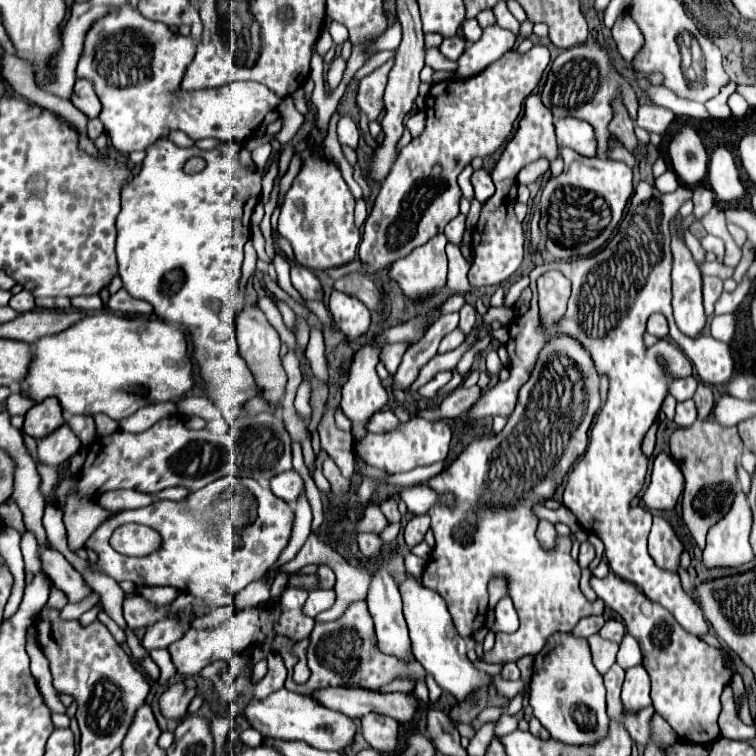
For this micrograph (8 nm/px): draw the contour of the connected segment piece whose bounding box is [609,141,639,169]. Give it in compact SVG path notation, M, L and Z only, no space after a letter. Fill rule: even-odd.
M615 141L615 145L613 145L609 157L615 159L615 161L623 161L623 163L627 163L631 169L637 169L637 165L639 165L639 163L635 161L635 157L633 157L633 155L623 147L623 145L619 145L617 141Z

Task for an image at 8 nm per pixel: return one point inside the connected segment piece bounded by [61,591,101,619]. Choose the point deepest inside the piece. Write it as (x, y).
(72, 610)

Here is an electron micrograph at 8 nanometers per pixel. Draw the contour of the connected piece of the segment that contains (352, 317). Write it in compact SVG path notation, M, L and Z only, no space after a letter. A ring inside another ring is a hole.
M333 291L329 297L329 313L335 323L335 327L347 337L347 339L357 339L367 333L371 325L371 313L369 309L355 297Z

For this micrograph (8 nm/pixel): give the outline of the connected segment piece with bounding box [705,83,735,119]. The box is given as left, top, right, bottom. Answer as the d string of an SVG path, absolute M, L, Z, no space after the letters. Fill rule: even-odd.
M729 83L725 89L721 89L721 93L717 97L713 97L713 99L709 99L705 103L705 109L709 111L711 117L715 117L715 119L727 119L727 117L731 117L731 109L727 107L727 97L733 91L735 91L735 83Z

